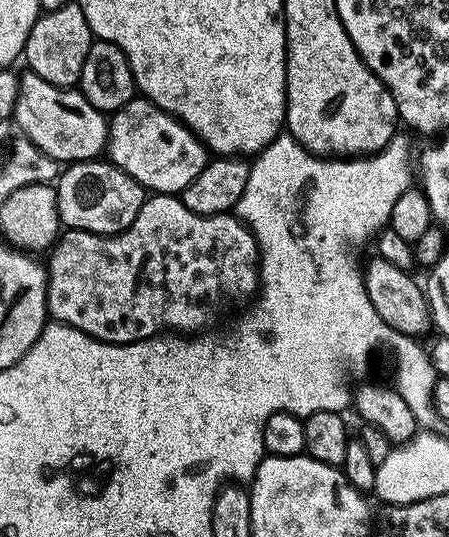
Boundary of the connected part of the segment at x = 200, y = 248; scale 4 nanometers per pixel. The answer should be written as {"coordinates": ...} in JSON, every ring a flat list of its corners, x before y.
{"coordinates":[[161,194,151,195,140,206,140,214,136,214,136,222,128,230,118,232,115,236,97,236,84,230,71,228,63,231,49,249,48,263,46,264,46,308,49,315,57,323,67,324,84,334,88,334,97,340,103,340,109,344,131,344,141,340,150,340,153,336,163,334,198,334,209,322,210,316,206,313,206,300,214,304,217,300,246,300,257,293,260,287,260,261,258,258,258,242,250,229,234,214,223,214,221,216,201,216,188,206,177,195,163,196]]}

